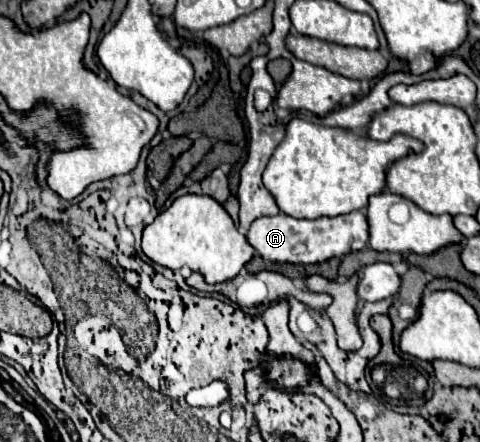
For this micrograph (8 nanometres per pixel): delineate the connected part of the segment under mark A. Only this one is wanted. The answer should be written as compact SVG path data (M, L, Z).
M362 210L316 220L298 220L280 212L278 216L256 218L246 238L264 260L290 262L290 264L316 264L332 256L342 258L350 252L362 250L364 244L368 242L368 222Z

